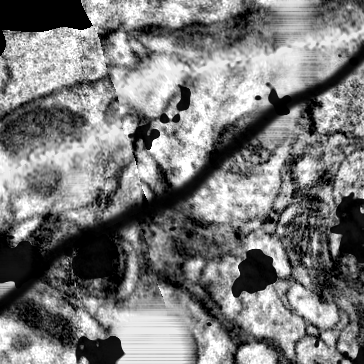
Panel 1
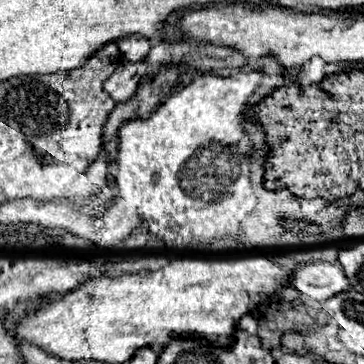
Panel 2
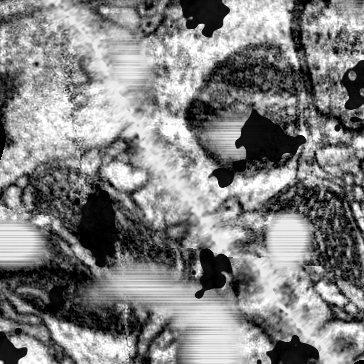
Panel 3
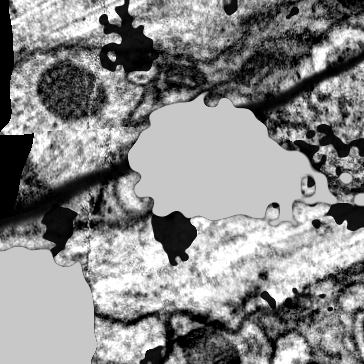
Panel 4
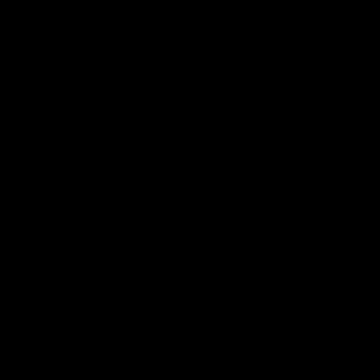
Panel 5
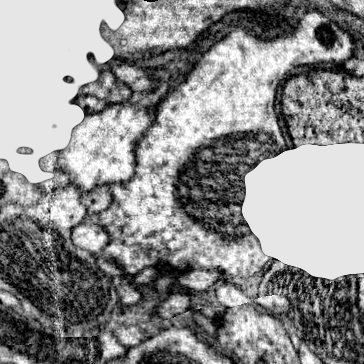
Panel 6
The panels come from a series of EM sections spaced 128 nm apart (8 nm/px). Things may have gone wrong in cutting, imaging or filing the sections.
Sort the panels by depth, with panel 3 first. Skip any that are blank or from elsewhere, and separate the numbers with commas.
3, 6, 1, 2, 4

